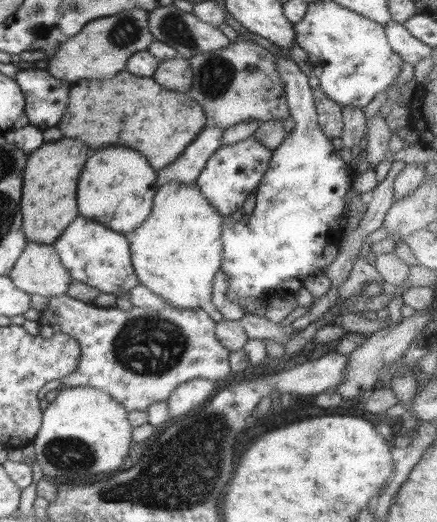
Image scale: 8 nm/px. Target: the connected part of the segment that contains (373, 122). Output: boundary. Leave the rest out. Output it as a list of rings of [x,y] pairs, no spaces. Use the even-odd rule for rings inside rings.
[[[381,113],[369,118],[367,121],[367,160],[371,168],[385,160],[389,153],[389,138],[394,128],[388,125],[386,117]]]

